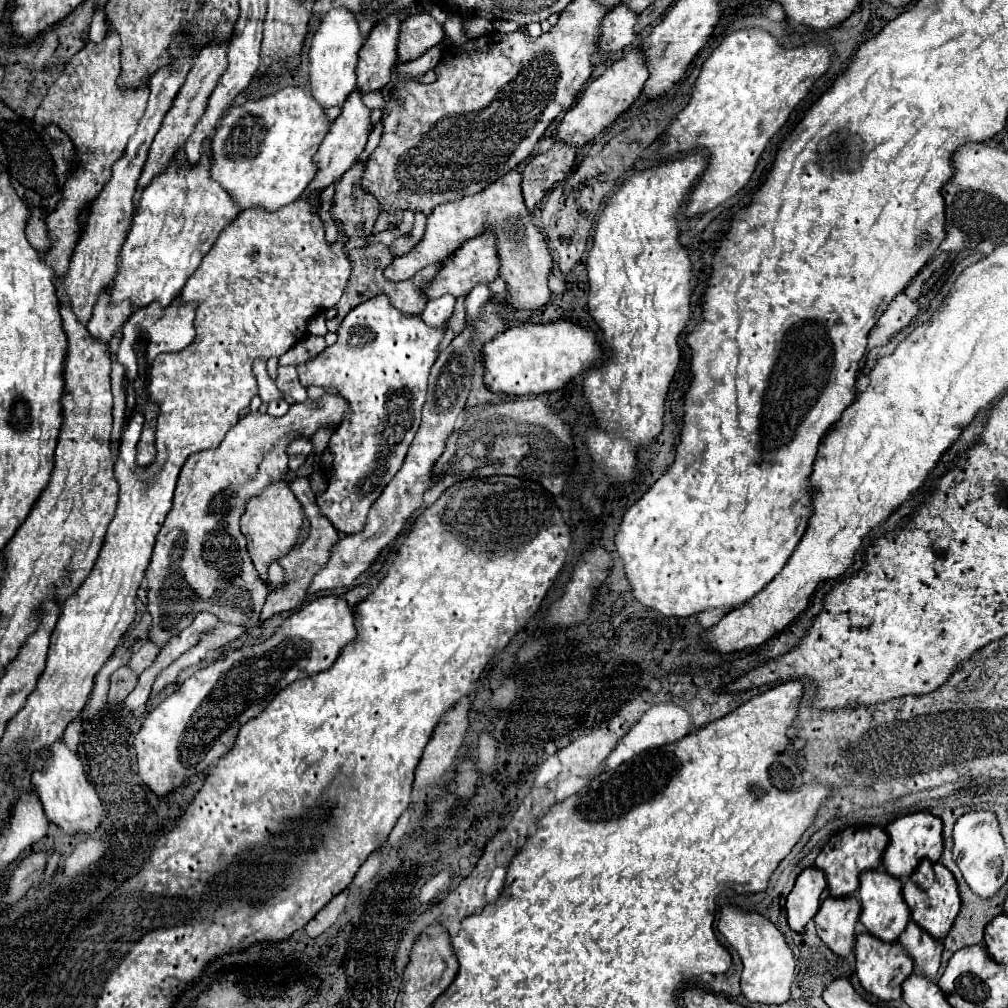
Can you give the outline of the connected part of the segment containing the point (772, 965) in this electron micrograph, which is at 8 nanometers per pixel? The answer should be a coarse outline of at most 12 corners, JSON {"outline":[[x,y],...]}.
{"outline":[[722,908],[720,934],[740,954],[750,1002],[784,1004],[796,960],[756,912]]}

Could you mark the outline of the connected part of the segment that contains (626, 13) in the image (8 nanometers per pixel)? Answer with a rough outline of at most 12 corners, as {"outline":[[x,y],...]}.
{"outline":[[628,2],[602,22],[600,50],[614,52],[636,40],[640,16]]}

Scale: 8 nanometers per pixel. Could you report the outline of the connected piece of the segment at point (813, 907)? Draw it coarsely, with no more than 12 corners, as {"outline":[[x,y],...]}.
{"outline":[[806,868],[786,898],[788,926],[804,934],[826,878]]}

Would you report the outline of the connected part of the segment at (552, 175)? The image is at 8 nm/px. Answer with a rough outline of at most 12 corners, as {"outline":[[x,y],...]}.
{"outline":[[554,140],[526,160],[522,198],[534,210],[570,174],[576,146]]}

